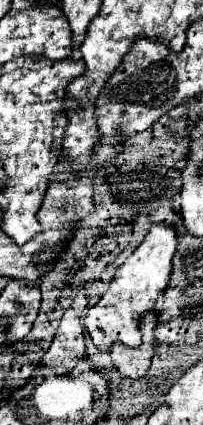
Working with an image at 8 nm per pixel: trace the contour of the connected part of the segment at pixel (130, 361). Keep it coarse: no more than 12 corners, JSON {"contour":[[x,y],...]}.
{"contour":[[158,316],[140,320],[142,344],[136,348],[114,342],[112,364],[122,376],[140,378],[154,356]]}

